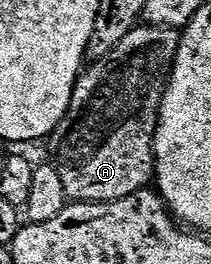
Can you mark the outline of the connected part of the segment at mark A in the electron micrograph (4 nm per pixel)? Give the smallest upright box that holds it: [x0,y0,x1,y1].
[53,24,171,203]

